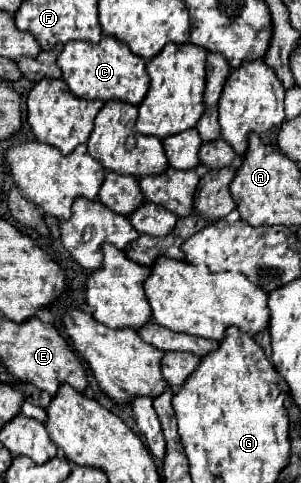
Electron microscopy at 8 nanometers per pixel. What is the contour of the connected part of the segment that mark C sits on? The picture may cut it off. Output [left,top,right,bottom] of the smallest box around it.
[58,36,150,106]

